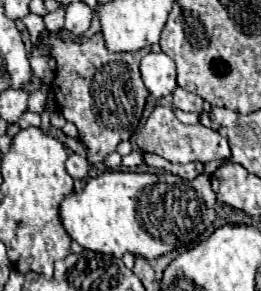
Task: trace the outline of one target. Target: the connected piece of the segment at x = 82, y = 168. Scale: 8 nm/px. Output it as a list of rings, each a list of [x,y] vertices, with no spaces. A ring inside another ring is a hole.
[[[72,153],[66,161],[66,171],[74,179],[86,179],[88,177],[88,161],[76,153]]]

